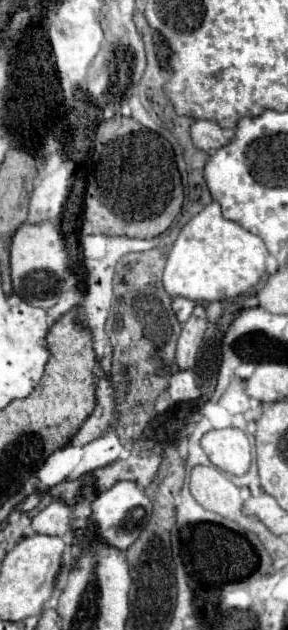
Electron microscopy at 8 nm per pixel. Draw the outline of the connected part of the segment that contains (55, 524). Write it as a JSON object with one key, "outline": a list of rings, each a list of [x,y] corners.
{"outline":[[[53,500],[45,510],[41,510],[33,518],[31,528],[37,534],[65,536],[69,532],[69,520],[71,520],[71,508],[63,500]]]}

